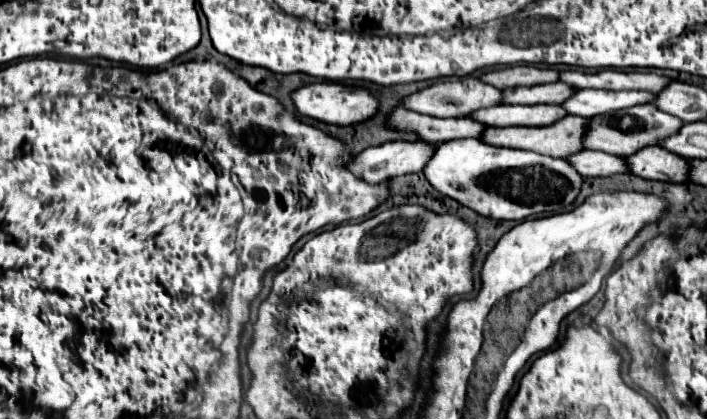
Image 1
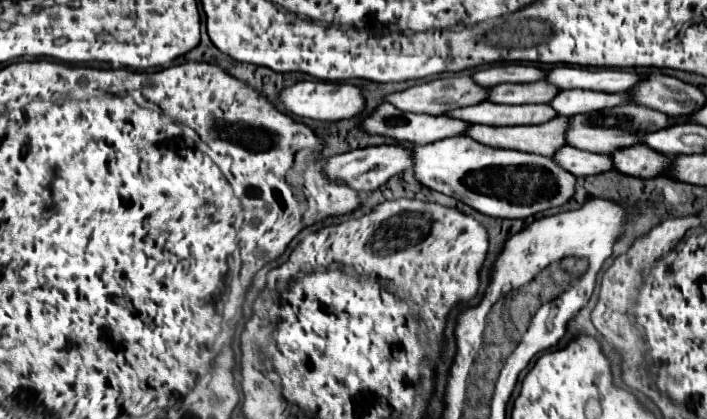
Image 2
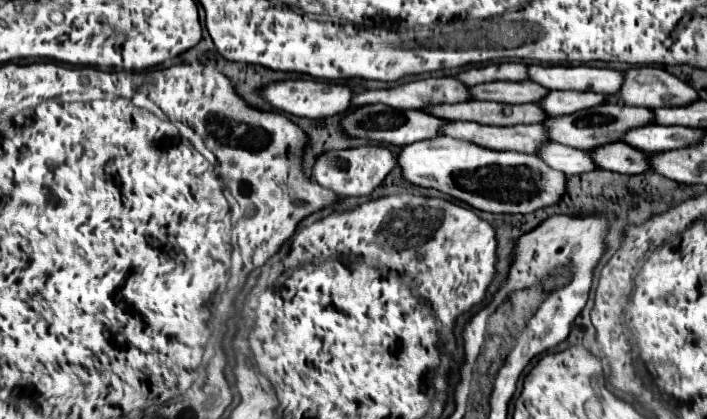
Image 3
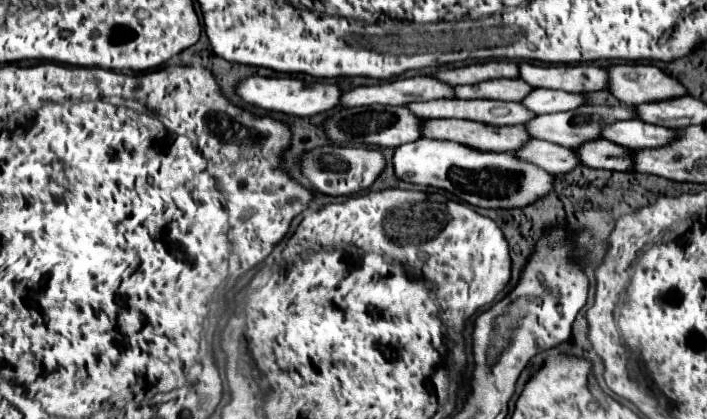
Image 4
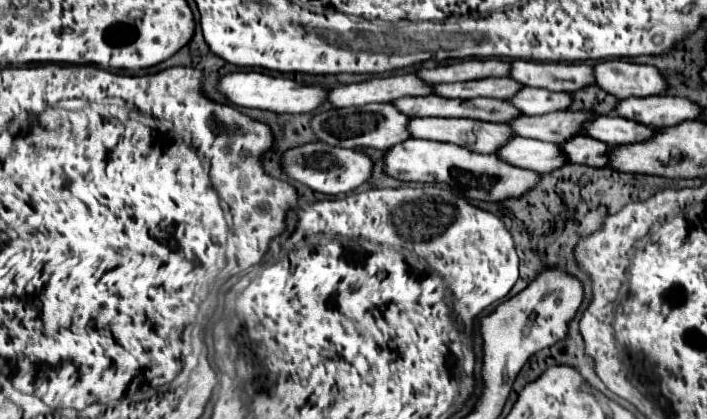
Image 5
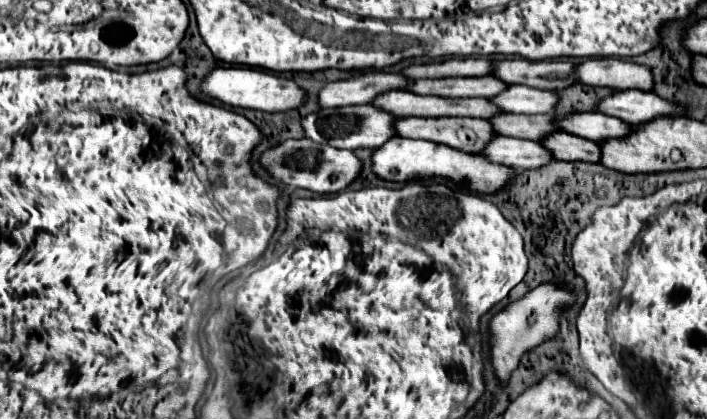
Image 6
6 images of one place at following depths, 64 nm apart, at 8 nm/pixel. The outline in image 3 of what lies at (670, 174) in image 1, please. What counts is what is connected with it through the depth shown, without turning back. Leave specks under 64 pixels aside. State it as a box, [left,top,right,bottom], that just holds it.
[588,142,648,174]

